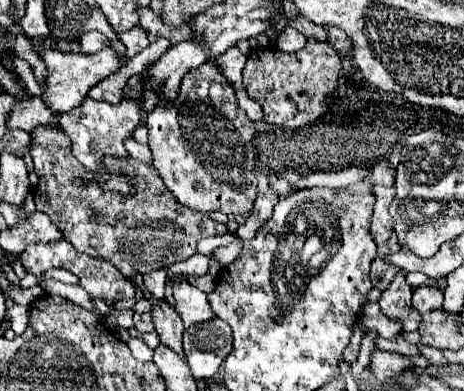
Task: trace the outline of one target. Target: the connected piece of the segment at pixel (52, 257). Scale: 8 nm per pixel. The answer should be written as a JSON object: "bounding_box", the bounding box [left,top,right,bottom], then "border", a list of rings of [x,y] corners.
{"bounding_box":[19,240,135,300],"border":[[[57,240],[51,244],[31,244],[31,248],[23,250],[19,254],[19,260],[23,268],[37,277],[42,276],[49,268],[65,268],[79,278],[79,285],[87,291],[90,297],[95,300],[103,297],[104,300],[120,300],[135,297],[135,288],[131,280],[121,276],[117,268],[113,268],[107,260],[97,260],[97,258],[87,258],[85,254],[77,252],[67,240]]]}

